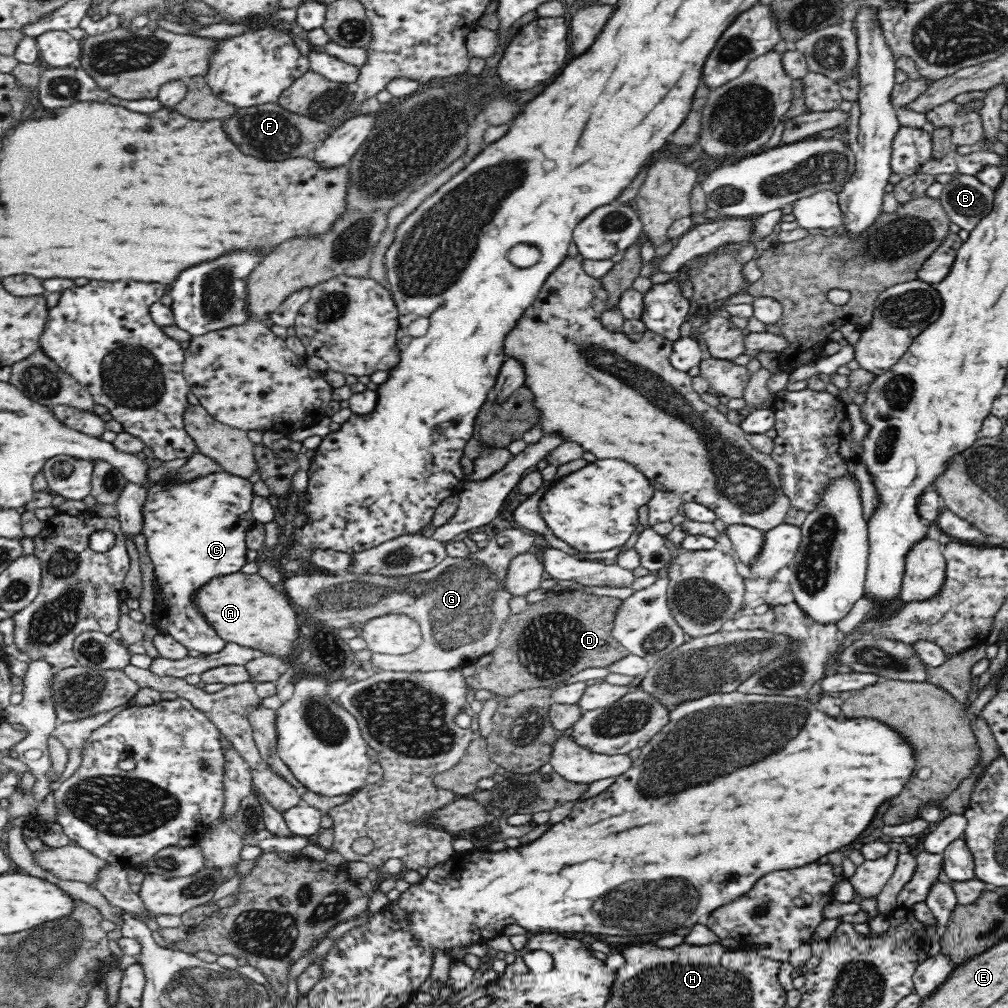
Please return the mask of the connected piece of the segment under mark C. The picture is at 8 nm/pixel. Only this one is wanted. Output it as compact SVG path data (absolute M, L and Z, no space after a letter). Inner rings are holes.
M176 470L166 472L162 479L146 487L146 498L142 505L142 532L146 539L146 552L154 564L153 572L157 579L157 592L155 596L156 618L154 626L157 634L170 635L188 650L200 652L200 656L216 654L224 650L226 641L220 638L216 631L196 612L196 607L190 594L200 588L204 582L216 576L226 576L238 572L246 564L245 537L256 522L252 514L252 500L254 500L253 484L249 478L242 478L218 471L206 476L198 476L194 480L175 482Z

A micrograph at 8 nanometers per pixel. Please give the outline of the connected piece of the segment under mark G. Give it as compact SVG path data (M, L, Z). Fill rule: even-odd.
M522 529L504 530L496 534L484 550L467 557L448 557L423 573L406 576L386 576L372 573L329 574L317 571L313 574L294 575L283 579L282 589L289 601L302 610L307 624L321 624L330 630L344 630L354 624L362 624L371 618L386 614L404 614L413 618L421 628L422 642L410 654L402 656L372 653L369 668L388 672L436 672L472 666L482 655L496 652L501 626L509 622L511 610L508 601L512 596L503 590L502 583L509 564L518 554L529 552L538 545L538 537Z

